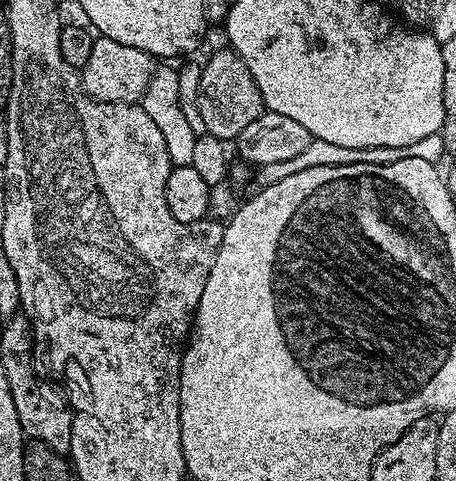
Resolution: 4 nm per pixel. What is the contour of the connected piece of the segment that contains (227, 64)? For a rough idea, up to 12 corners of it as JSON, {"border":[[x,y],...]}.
{"border":[[233,49],[201,64],[206,134],[237,140],[262,94]]}

